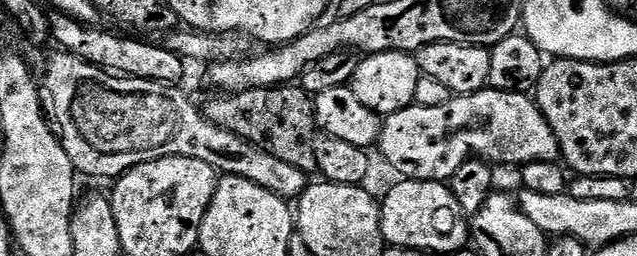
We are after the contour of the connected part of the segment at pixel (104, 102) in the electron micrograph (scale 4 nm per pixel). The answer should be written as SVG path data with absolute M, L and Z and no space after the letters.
M56 53L57 54L51 55L45 62L45 82L43 78L43 90L47 95L48 101L49 98L53 101L53 110L51 106L52 121L59 127L61 146L67 152L67 156L70 160L73 161L73 165L78 175L85 177L86 174L89 178L110 178L110 180L116 180L120 178L125 171L132 168L132 166L138 166L144 162L150 162L151 160L159 160L160 158L194 158L195 160L203 160L207 164L211 164L213 169L220 172L222 175L230 178L246 178L255 184L259 184L259 188L267 188L267 192L271 192L275 196L279 196L286 200L300 199L301 195L304 194L305 190L311 185L310 175L306 173L306 171L295 168L283 160L279 160L279 156L267 152L264 146L251 144L247 140L235 136L235 132L227 132L223 128L219 128L215 124L208 122L204 113L199 109L199 106L196 106L196 104L180 90L182 88L180 85L167 82L156 82L150 78L129 78L126 74L115 74L111 70L102 70L100 66L96 66L90 62L85 62L81 58L76 58L76 56L71 53Z

